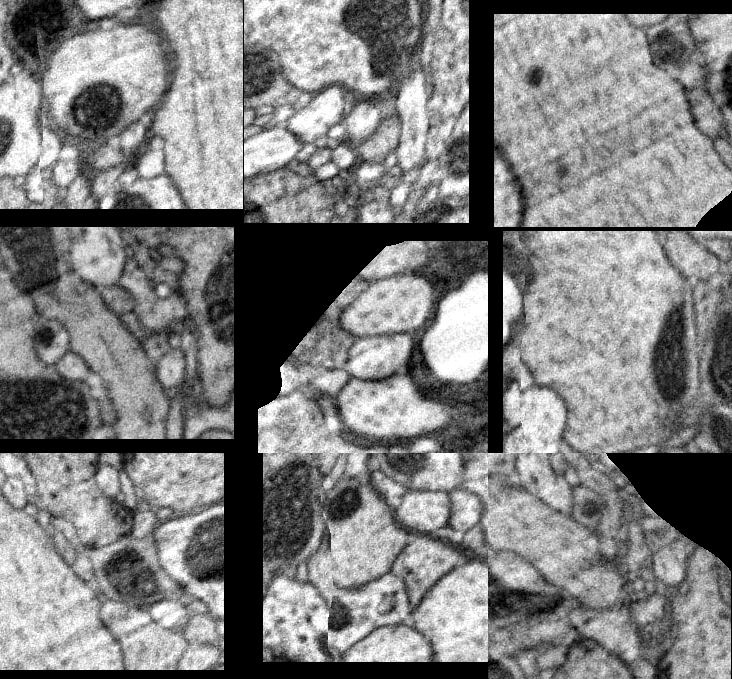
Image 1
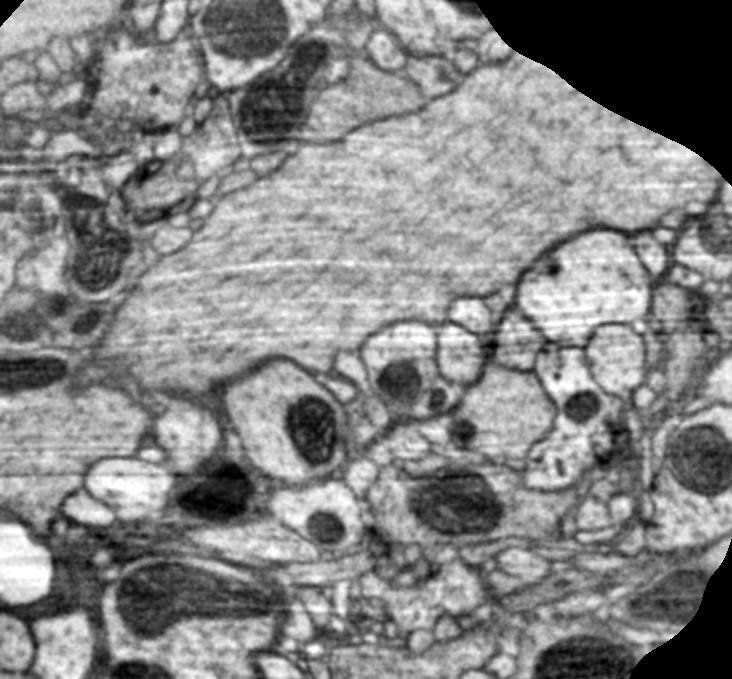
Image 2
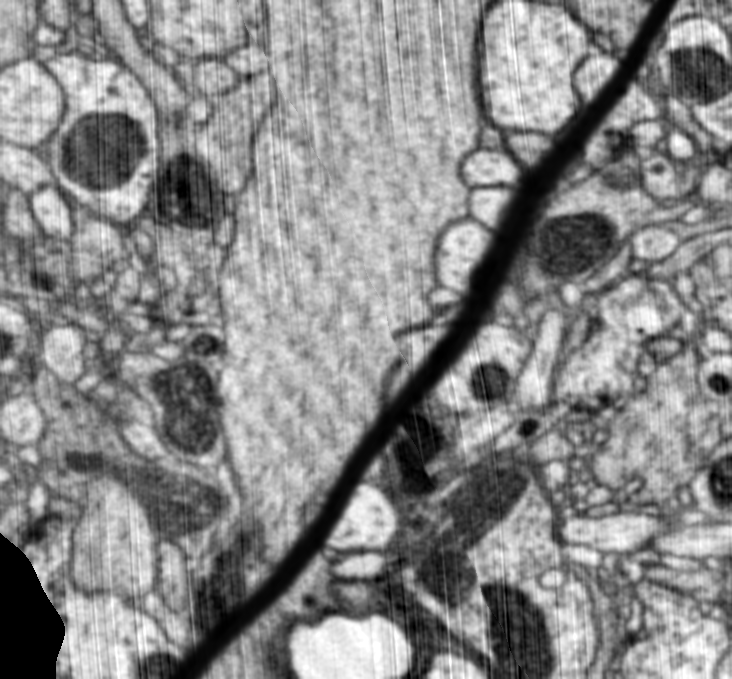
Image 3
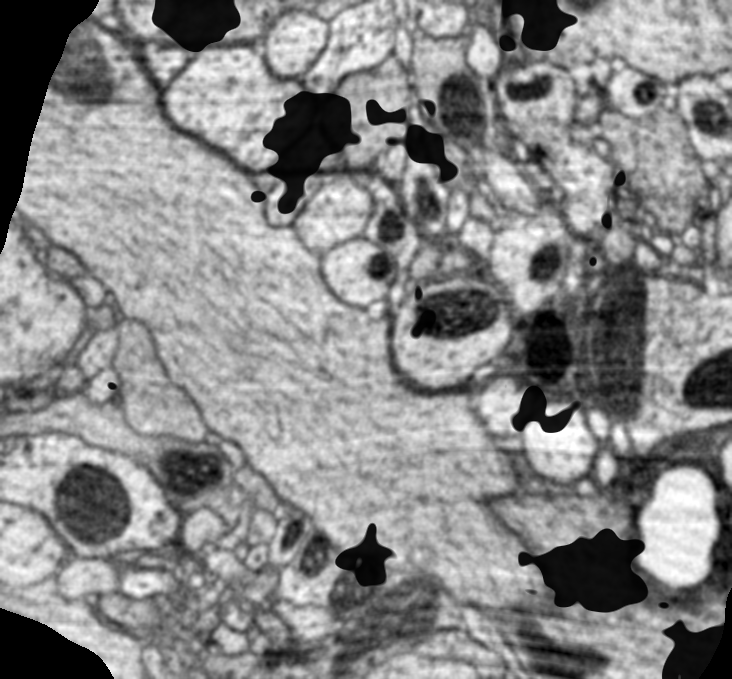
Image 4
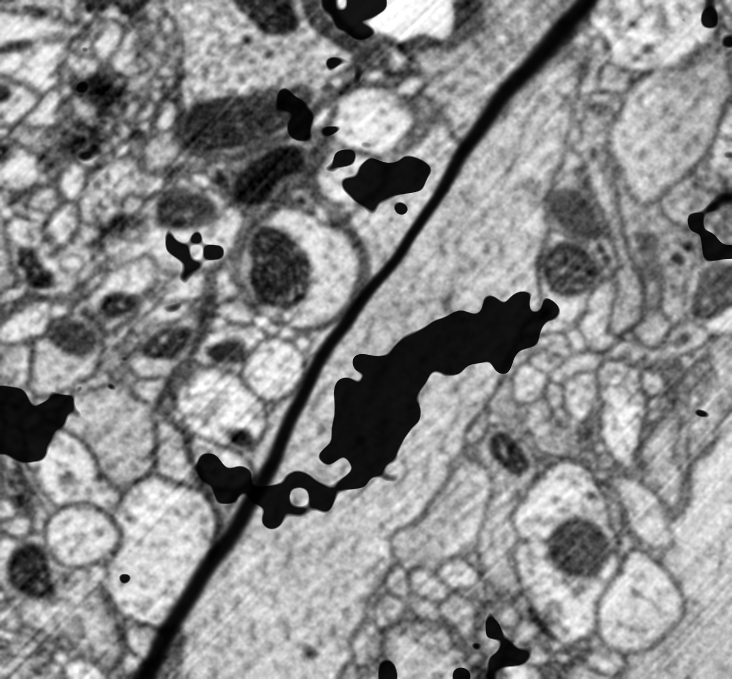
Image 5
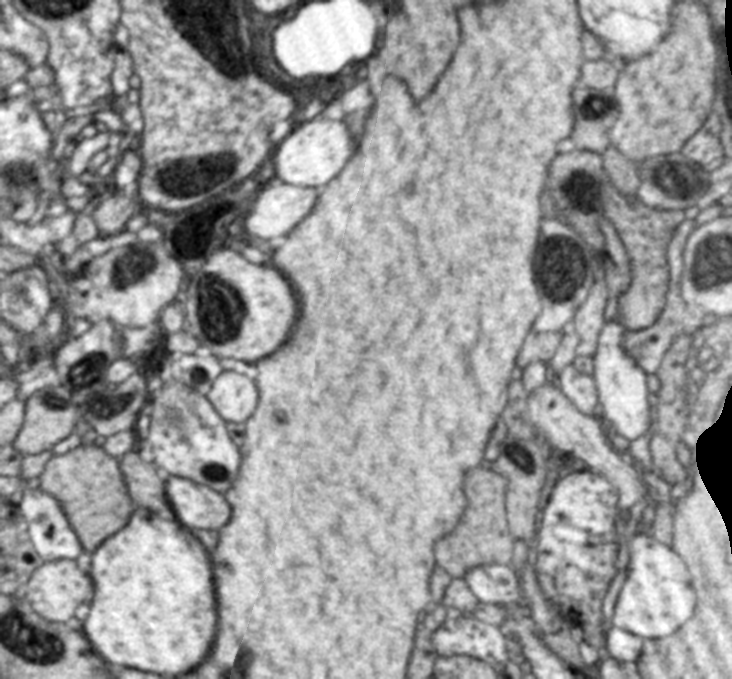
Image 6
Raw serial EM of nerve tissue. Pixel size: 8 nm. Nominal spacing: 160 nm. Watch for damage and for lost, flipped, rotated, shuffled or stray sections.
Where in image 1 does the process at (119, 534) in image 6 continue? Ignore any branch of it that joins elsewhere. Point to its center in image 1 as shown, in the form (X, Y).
(486, 630)

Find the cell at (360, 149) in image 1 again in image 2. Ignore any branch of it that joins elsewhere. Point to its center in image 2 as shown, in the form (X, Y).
(320, 608)

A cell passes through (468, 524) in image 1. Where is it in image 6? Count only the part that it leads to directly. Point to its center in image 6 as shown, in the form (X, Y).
(194, 505)

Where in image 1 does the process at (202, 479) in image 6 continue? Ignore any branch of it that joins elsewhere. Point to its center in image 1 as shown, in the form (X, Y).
(421, 511)

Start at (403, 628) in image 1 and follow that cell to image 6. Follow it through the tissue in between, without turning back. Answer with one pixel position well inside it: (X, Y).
(56, 589)

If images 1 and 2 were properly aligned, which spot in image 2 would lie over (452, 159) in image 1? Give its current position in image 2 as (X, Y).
(314, 528)

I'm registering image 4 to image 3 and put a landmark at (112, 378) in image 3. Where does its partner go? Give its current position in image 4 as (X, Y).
(269, 626)

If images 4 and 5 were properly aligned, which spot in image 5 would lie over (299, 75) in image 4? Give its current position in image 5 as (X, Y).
(120, 512)

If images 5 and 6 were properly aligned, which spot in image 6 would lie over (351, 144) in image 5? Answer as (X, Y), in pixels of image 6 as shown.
(305, 181)

